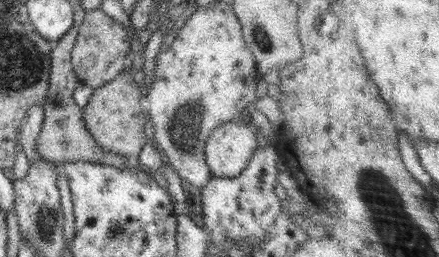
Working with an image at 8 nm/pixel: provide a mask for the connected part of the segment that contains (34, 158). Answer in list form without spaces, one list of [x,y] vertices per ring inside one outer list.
[[[32,105],[25,112],[25,118],[23,118],[22,126],[20,127],[19,140],[30,165],[35,165],[45,160],[36,148],[36,139],[41,132],[43,121],[44,107]]]

